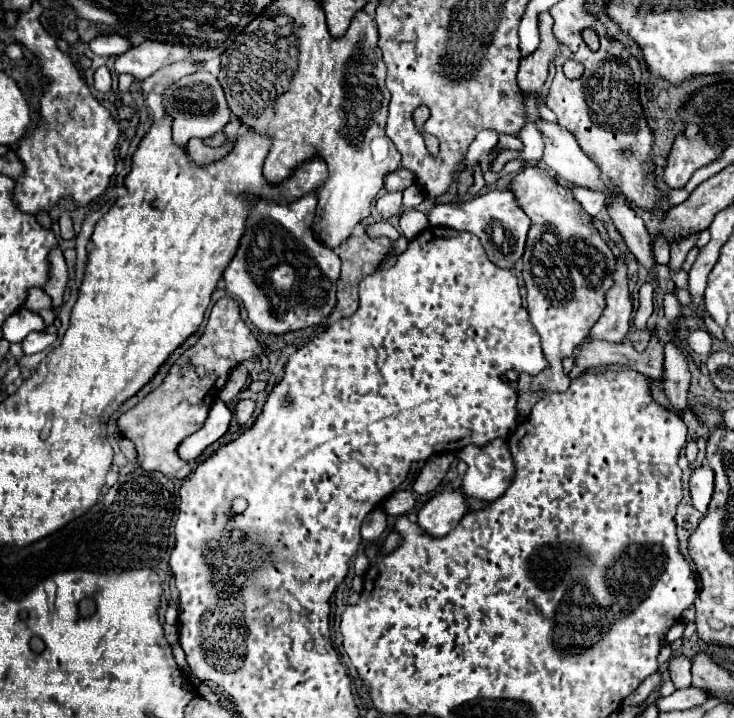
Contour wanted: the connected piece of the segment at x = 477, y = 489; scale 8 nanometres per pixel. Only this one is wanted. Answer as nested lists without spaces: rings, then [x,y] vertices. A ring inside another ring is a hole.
[[[496,438],[484,448],[468,444],[464,450],[458,452],[458,458],[468,464],[468,472],[462,478],[462,490],[468,498],[474,500],[486,500],[494,502],[498,496],[506,492],[514,478],[514,468],[512,468],[512,456],[508,450],[508,444],[504,438]],[[484,452],[494,460],[494,470],[492,474],[480,474],[474,466],[474,458]]]

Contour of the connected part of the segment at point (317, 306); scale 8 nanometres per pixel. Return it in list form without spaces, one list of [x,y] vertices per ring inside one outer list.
[[[314,192],[302,196],[292,204],[274,204],[258,200],[248,216],[248,228],[240,240],[240,248],[224,270],[226,290],[238,300],[242,300],[250,322],[260,332],[286,334],[320,324],[336,304],[336,280],[340,274],[340,260],[332,248],[318,242],[312,234],[316,204],[318,196]]]

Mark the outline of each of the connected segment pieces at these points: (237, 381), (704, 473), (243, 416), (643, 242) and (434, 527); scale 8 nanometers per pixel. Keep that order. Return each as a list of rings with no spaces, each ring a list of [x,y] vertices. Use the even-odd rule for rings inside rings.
[[[244,364],[236,366],[236,368],[230,372],[230,376],[228,376],[228,380],[226,380],[226,386],[224,386],[224,402],[226,402],[226,404],[230,404],[230,402],[240,394],[240,390],[242,390],[244,384],[246,384],[246,380],[248,380],[248,370],[244,368]]]
[[[708,466],[696,468],[690,478],[690,494],[692,494],[692,504],[696,510],[706,512],[712,490],[714,490],[714,472]]]
[[[240,400],[238,404],[236,404],[236,410],[234,410],[234,416],[236,416],[236,422],[242,426],[242,424],[246,424],[246,420],[252,416],[252,412],[254,412],[254,408],[256,408],[256,404],[254,404],[254,400]]]
[[[620,196],[620,200],[616,200],[616,208],[608,208],[608,214],[610,214],[614,226],[618,228],[618,232],[622,234],[628,250],[636,256],[636,260],[644,268],[654,270],[656,260],[652,256],[652,240],[650,240],[650,234],[642,222],[642,218],[630,206],[626,206],[626,200],[622,196]]]
[[[446,490],[430,498],[418,512],[418,526],[432,538],[446,536],[466,514],[464,496],[458,490]]]

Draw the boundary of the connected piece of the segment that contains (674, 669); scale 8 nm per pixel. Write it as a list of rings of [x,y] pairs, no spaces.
[[[676,656],[670,660],[670,676],[676,688],[690,688],[692,686],[692,674],[690,674],[692,662],[684,656]]]

